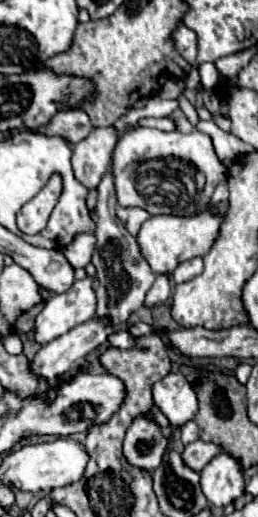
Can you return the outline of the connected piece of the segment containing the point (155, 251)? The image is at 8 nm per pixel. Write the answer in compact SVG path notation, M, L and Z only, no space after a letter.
M225 181L215 187L211 205L219 205L219 213L211 213L207 209L199 215L193 215L191 219L179 219L173 215L157 215L157 217L149 217L143 223L143 227L137 235L137 245L155 275L171 273L171 271L175 271L175 267L179 263L193 259L193 257L203 257L211 249L211 243L215 243L215 235L219 231L221 213L227 209L227 183Z

